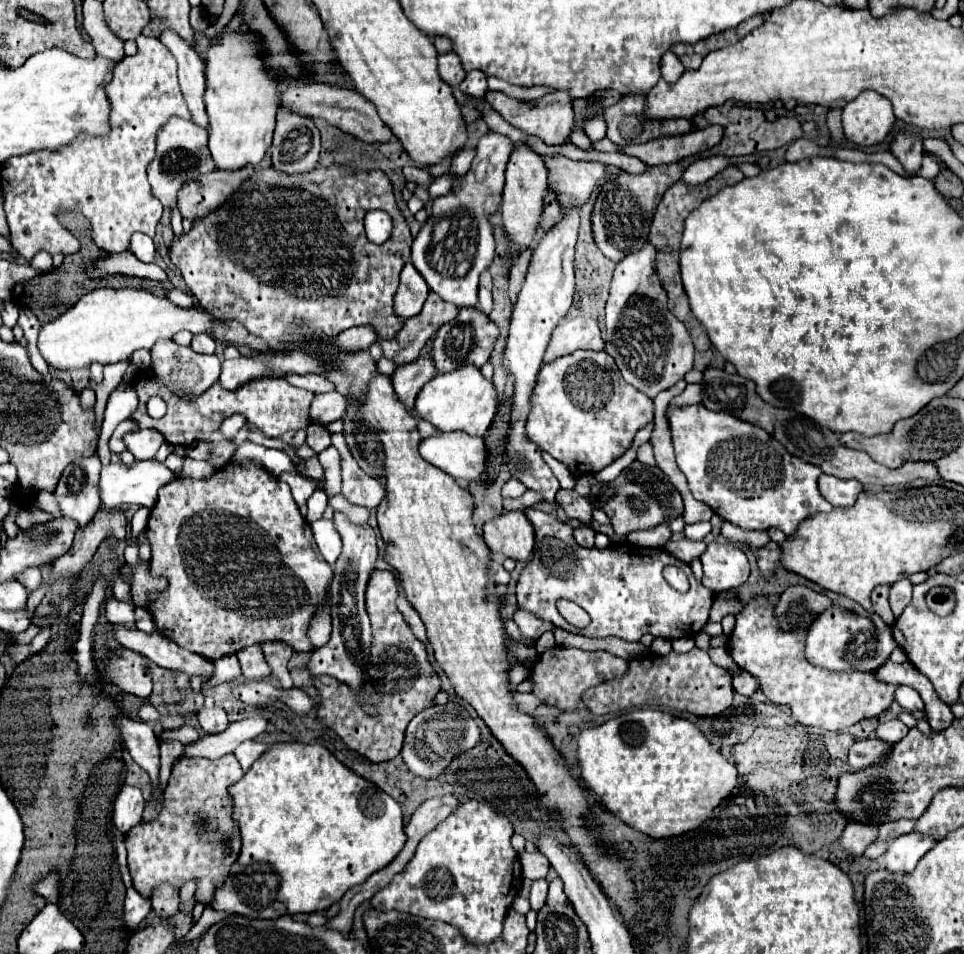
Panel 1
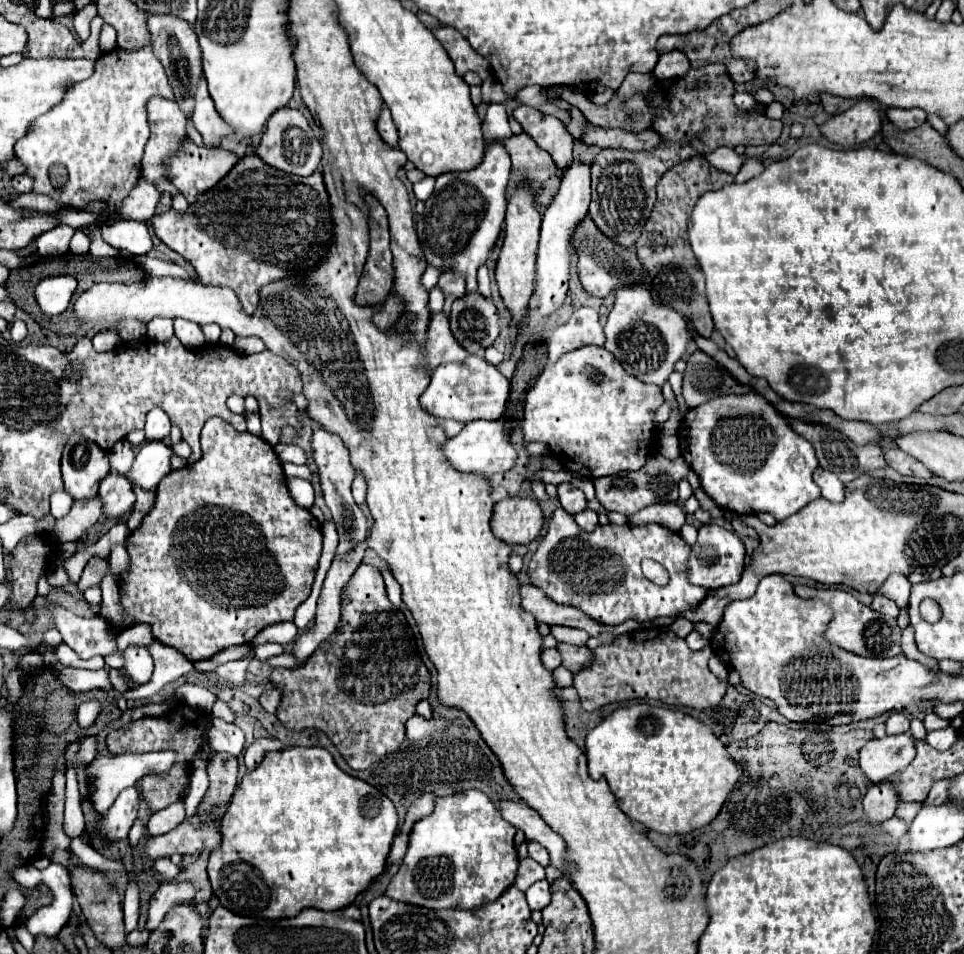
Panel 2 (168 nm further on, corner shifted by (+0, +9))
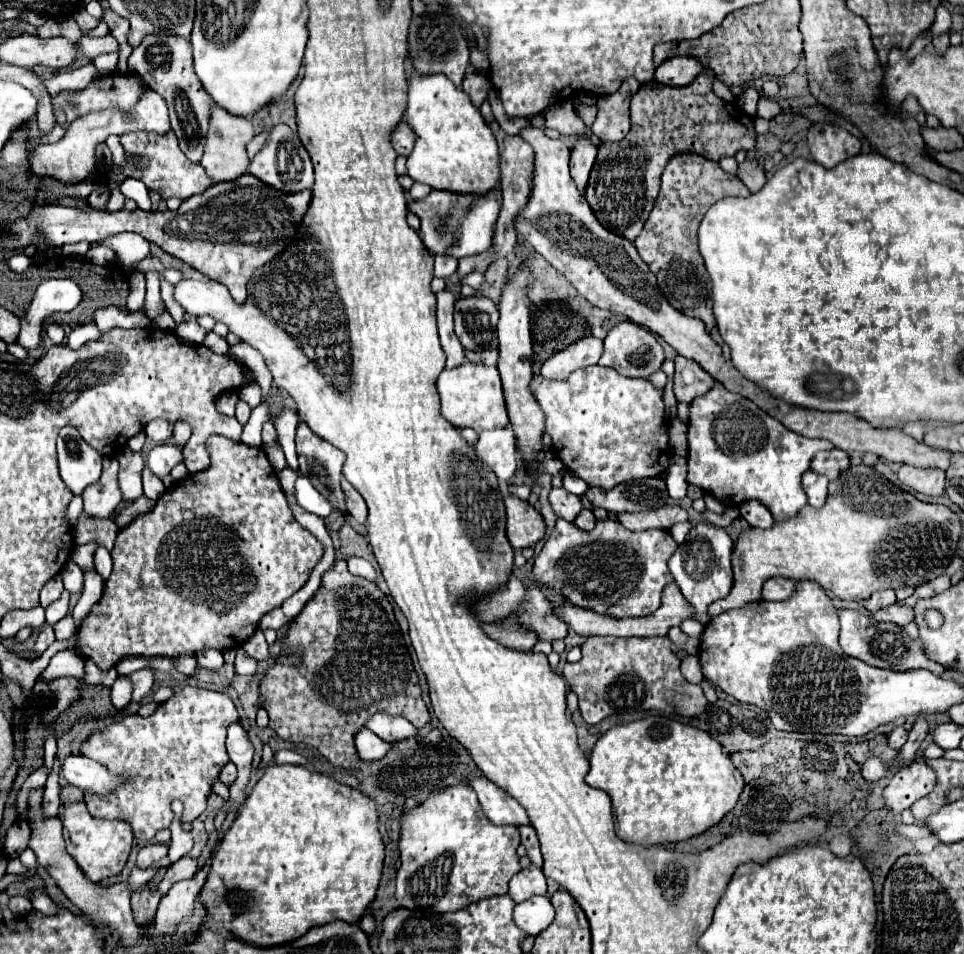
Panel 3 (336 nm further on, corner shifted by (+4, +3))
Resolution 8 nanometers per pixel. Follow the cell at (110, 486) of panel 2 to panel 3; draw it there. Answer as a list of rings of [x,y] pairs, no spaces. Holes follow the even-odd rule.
[[[125,448],[119,454],[117,460],[121,464],[121,470],[119,470],[119,488],[123,492],[123,500],[133,502],[133,500],[137,500],[143,494],[143,488],[141,488],[141,472],[145,468],[143,454]]]

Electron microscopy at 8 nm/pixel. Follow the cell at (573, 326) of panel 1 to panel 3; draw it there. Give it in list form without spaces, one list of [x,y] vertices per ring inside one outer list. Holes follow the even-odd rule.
[[[585,336],[575,344],[567,346],[565,350],[547,358],[541,366],[541,376],[547,380],[563,380],[579,368],[597,364],[601,352],[603,352],[603,342],[595,336]]]

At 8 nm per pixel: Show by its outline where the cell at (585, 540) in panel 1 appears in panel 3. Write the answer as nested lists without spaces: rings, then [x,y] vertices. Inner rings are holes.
[[[581,510],[579,512],[579,516],[575,518],[575,526],[579,526],[581,530],[593,530],[595,528],[595,516],[593,516],[593,512],[591,510]]]

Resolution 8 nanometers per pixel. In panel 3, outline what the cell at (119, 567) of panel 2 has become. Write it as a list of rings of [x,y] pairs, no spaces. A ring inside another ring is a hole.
[[[83,512],[77,518],[75,524],[75,544],[87,544],[87,542],[97,542],[107,546],[109,550],[115,544],[119,528],[111,520],[91,520],[91,516],[83,516]]]

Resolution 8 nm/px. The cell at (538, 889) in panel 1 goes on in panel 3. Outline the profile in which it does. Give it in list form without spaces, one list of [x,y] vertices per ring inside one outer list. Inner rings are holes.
[[[533,896],[533,898],[517,904],[515,910],[513,910],[515,924],[527,936],[537,936],[545,928],[549,928],[549,924],[553,922],[553,918],[555,918],[553,904],[545,896]]]

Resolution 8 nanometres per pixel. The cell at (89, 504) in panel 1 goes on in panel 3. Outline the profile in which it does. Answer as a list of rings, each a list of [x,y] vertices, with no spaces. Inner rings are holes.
[[[65,426],[57,438],[59,470],[63,482],[77,496],[101,476],[101,454],[95,452],[73,426]]]

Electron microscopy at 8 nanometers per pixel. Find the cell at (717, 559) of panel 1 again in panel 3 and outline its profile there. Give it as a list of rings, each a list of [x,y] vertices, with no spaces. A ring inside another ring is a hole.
[[[699,522],[689,530],[685,542],[679,544],[679,548],[669,560],[669,570],[673,574],[673,580],[677,582],[683,598],[693,608],[693,618],[701,624],[707,624],[711,620],[707,614],[709,604],[719,598],[725,598],[733,586],[731,550],[733,542],[723,528],[717,528],[709,522]]]

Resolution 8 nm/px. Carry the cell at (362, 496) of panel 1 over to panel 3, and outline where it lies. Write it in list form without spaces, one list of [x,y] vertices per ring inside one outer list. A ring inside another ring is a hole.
[[[341,480],[341,488],[343,488],[343,494],[345,494],[345,506],[347,506],[347,512],[357,520],[357,522],[365,522],[367,520],[367,506],[365,506],[365,500],[361,498],[361,494],[347,482],[347,480]]]

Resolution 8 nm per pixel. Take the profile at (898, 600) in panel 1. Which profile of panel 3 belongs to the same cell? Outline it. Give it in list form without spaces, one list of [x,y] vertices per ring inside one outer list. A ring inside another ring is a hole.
[[[879,590],[871,598],[867,598],[863,602],[863,606],[865,606],[865,610],[869,610],[873,614],[873,612],[877,612],[881,608],[887,608],[893,602],[895,602],[895,590]]]

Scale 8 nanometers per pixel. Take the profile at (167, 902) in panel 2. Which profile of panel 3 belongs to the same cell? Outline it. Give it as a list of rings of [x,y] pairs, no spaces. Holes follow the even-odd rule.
[[[183,856],[179,858],[175,864],[171,864],[159,884],[159,890],[161,894],[167,894],[167,890],[179,882],[179,880],[185,880],[185,878],[191,878],[195,872],[197,872],[197,858],[191,858],[191,856]]]

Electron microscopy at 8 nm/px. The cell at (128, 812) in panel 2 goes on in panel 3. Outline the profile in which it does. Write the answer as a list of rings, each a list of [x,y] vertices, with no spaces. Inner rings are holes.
[[[75,802],[75,804],[65,806],[65,810],[63,810],[63,828],[69,836],[69,842],[73,844],[73,848],[69,848],[71,856],[75,858],[79,868],[83,868],[83,874],[89,880],[103,882],[105,878],[119,874],[123,870],[123,866],[127,864],[133,834],[131,834],[131,828],[125,822],[93,818],[87,812],[85,802]]]

